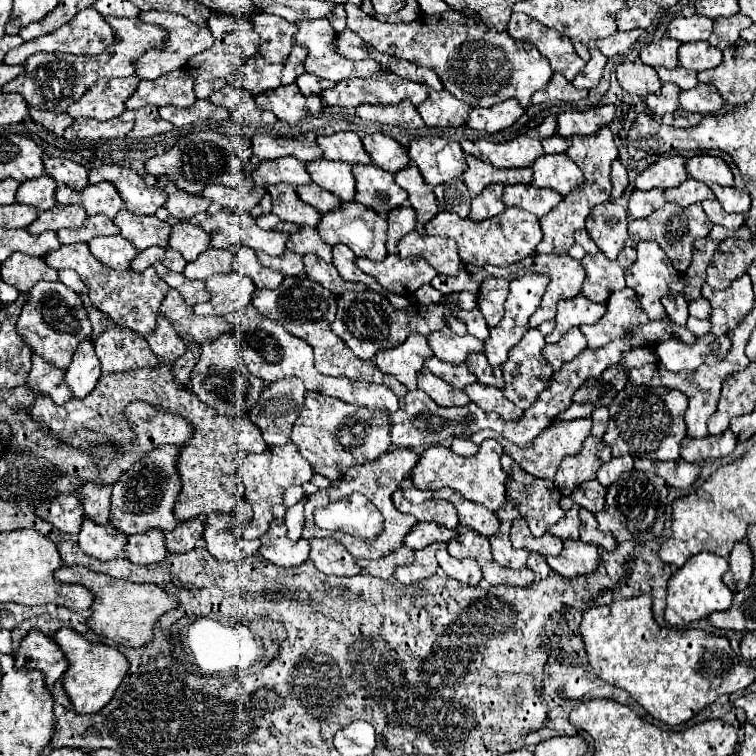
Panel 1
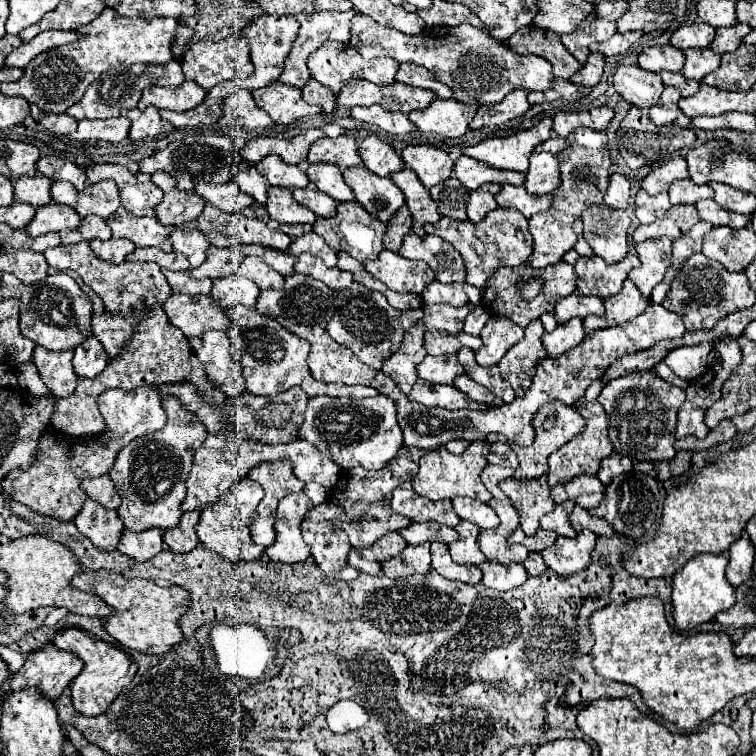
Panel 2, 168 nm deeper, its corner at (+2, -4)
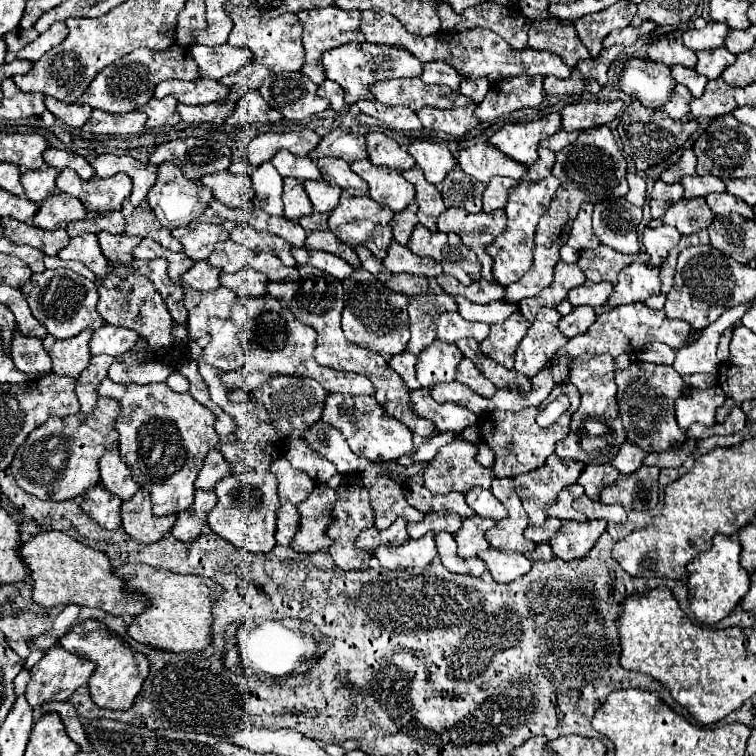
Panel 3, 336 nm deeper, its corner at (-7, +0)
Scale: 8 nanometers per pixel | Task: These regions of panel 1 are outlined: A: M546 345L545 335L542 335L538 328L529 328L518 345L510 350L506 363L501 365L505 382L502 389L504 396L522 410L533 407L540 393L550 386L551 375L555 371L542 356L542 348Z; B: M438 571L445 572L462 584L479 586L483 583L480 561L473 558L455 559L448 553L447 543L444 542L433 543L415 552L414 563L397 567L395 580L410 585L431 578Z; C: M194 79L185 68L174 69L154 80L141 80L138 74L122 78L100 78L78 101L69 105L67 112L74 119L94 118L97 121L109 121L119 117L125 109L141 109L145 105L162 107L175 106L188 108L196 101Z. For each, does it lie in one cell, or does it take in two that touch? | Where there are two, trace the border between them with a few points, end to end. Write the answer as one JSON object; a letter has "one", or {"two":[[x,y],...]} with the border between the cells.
{"A":"one","B":{"two":[[446,548],[442,547],[435,555],[440,570]]},"C":{"two":[[141,80],[137,84],[135,91],[124,102],[125,108]]}}

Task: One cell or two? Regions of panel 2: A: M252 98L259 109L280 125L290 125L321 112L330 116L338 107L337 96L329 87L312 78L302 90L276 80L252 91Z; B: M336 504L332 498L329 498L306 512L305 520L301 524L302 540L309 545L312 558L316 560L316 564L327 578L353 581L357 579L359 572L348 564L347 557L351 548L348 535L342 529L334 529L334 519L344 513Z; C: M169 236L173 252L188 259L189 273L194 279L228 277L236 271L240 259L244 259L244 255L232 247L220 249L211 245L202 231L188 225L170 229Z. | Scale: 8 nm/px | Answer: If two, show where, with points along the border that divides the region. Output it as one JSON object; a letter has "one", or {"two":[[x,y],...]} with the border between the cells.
{"A":{"two":[[302,90],[302,97],[308,102],[316,104],[323,111]]},"B":"one","C":{"two":[[210,243],[205,250],[203,261],[198,266],[191,268]]}}

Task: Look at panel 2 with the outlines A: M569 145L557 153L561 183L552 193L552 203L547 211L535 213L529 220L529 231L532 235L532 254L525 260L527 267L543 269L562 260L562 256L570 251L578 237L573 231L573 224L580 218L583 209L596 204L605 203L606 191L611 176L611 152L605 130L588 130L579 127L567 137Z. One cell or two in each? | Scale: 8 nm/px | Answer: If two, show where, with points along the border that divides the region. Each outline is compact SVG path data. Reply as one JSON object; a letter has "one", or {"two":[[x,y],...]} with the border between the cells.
{"A":"one"}

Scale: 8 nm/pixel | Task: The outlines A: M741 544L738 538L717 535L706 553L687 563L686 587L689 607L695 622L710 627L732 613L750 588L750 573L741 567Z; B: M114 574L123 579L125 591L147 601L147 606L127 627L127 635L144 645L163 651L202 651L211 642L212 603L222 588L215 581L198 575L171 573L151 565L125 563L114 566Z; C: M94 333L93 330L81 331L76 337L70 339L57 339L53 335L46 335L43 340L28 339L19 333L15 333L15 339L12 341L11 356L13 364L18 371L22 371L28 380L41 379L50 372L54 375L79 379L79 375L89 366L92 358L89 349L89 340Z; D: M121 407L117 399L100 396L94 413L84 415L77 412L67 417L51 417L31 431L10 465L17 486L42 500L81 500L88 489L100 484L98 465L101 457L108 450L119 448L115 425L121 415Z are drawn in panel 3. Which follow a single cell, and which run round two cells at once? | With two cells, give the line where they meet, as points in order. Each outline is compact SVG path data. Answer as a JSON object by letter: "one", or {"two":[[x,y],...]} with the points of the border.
{"A":"one","B":"one","C":{"two":[[42,340],[41,344],[51,361],[52,371]]},"D":"one"}

